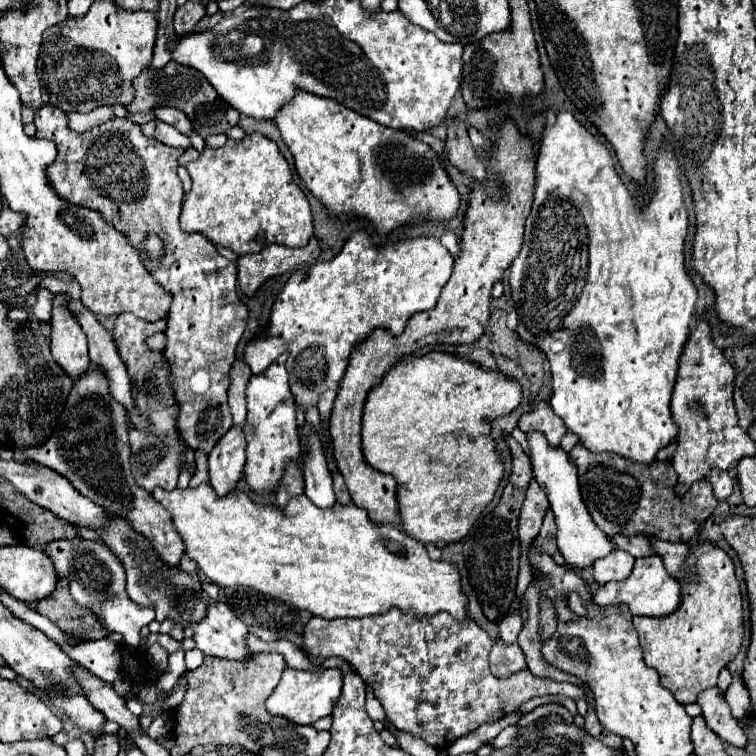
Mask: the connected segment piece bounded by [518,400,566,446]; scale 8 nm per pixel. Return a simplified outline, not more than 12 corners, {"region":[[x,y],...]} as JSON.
{"region":[[548,400],[522,414],[522,432],[540,430],[552,446],[566,434],[562,418]]}

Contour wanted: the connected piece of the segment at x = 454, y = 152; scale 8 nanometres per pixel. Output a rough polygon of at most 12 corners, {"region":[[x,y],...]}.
{"region":[[452,118],[446,128],[448,162],[476,180],[486,178],[464,124]]}

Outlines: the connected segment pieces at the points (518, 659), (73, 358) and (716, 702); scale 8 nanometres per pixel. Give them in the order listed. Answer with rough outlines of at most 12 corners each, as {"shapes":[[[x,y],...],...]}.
{"shapes":[[[494,644],[490,670],[506,678],[526,668],[520,646],[506,644]],[[54,294],[50,352],[74,380],[90,368],[86,336]],[[720,688],[704,690],[696,704],[714,734],[732,746],[746,736]]]}

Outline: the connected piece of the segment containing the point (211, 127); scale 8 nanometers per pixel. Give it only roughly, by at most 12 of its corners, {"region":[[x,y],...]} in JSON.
{"region":[[174,60],[132,80],[130,114],[178,108],[198,134],[226,134],[238,110]]}

